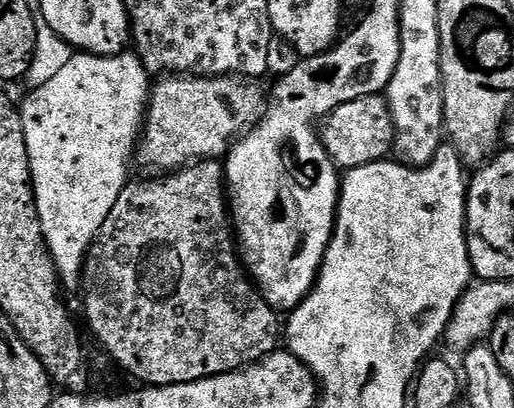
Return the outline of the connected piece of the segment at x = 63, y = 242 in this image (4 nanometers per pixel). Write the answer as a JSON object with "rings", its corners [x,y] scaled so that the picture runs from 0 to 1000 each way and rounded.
{"rings":[[[241,125],[226,130],[222,140],[191,140],[185,130],[148,127],[132,145],[126,164],[111,176],[95,201],[86,211],[62,216],[41,248],[41,284],[45,292],[45,319],[49,321],[49,360],[56,370],[56,409],[60,412],[60,446],[68,461],[68,495],[72,498],[72,527],[80,537],[84,559],[84,583],[91,598],[91,613],[99,618],[99,632],[107,647],[107,662],[115,669],[115,686],[121,706],[152,711],[161,676],[161,637],[169,632],[169,613],[175,610],[185,591],[185,578],[196,566],[196,547],[212,537],[212,517],[228,498],[235,468],[247,456],[251,426],[247,426],[247,402],[259,395],[267,375],[267,348],[274,333],[274,319],[286,272],[286,250],[290,245],[290,181],[286,167],[278,162],[278,147],[270,132],[261,125]]]}

